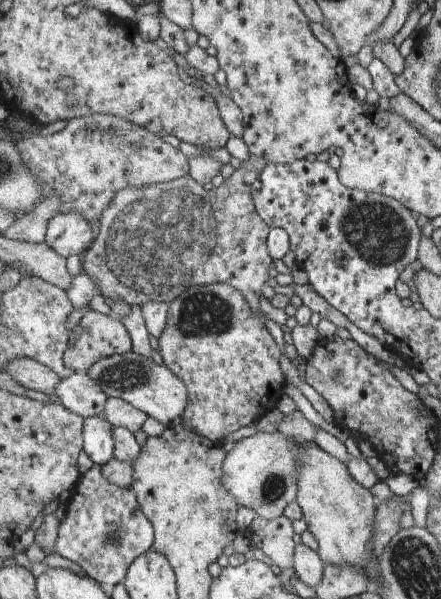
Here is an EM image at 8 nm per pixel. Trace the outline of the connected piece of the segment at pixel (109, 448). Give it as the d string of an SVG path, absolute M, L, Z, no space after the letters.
M103 416L87 417L84 420L84 450L94 463L105 466L115 458L112 426Z

